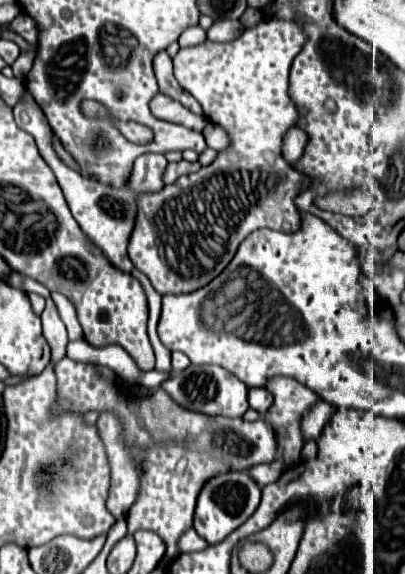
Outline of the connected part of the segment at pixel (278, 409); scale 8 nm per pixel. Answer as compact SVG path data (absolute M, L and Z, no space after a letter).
M274 378L274 380L270 380L264 388L268 388L268 392L274 396L274 402L272 402L272 406L268 408L268 412L264 414L264 420L268 420L268 426L276 432L276 438L280 440L280 460L284 462L284 466L286 468L290 468L290 466L296 466L298 462L300 462L300 450L302 450L302 444L304 444L304 440L302 440L302 432L300 432L300 420L302 420L302 416L304 416L304 412L314 404L314 402L318 402L318 396L310 390L310 388L306 388L304 384L300 384L300 382L296 382L296 380L292 380L292 378Z

